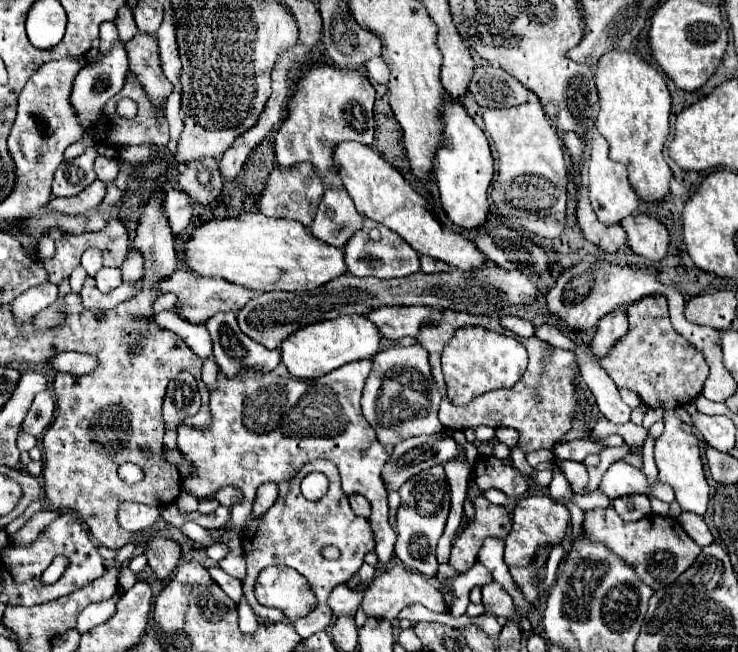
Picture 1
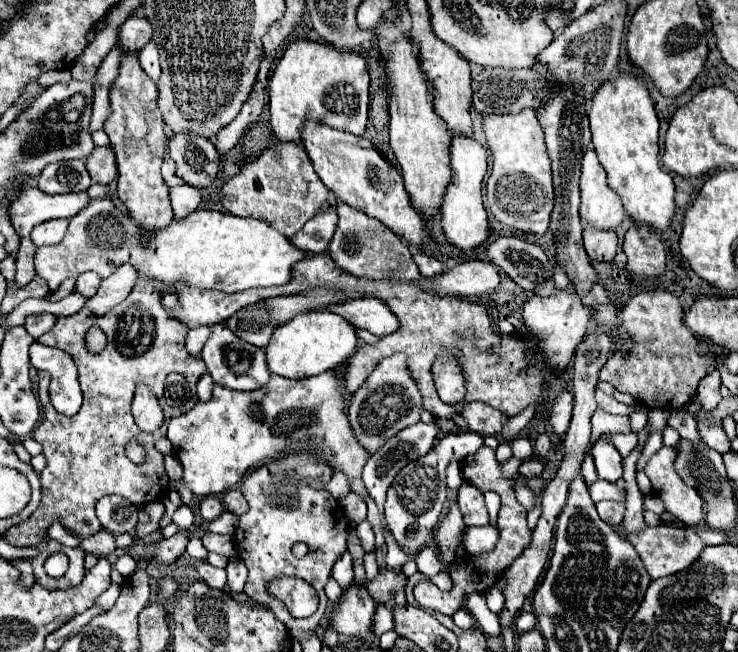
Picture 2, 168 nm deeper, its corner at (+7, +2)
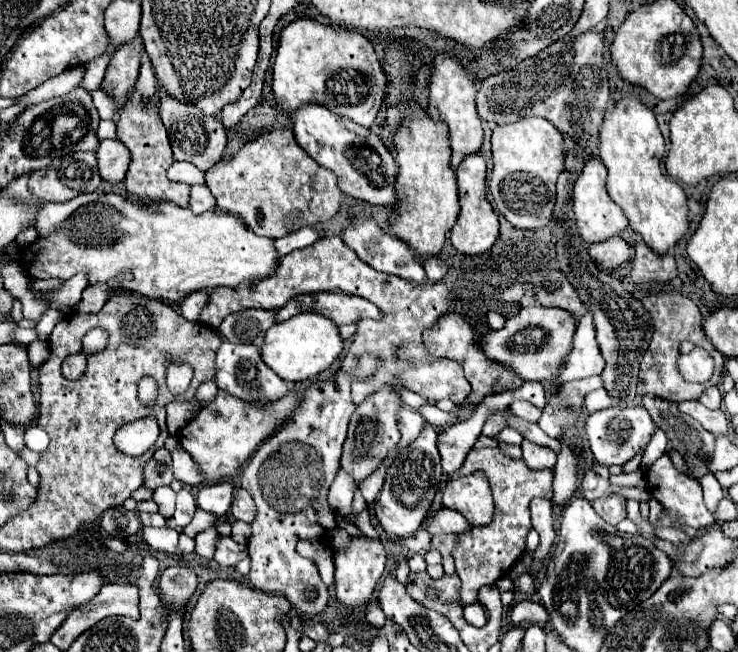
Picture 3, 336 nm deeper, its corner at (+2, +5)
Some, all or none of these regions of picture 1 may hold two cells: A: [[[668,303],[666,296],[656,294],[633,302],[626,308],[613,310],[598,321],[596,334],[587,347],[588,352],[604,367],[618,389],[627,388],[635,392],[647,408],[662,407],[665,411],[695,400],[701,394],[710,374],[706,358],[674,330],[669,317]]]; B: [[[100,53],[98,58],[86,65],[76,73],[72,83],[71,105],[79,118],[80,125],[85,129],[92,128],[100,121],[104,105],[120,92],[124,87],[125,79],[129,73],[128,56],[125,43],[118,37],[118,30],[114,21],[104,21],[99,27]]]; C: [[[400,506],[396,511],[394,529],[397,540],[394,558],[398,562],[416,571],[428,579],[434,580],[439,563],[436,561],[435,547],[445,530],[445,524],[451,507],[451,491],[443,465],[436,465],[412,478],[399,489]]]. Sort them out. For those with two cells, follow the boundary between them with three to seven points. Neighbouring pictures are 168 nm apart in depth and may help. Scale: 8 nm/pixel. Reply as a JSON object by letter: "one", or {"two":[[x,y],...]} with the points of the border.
{"A":{"two":[[624,308],[623,310],[627,318],[626,332],[604,356],[596,358]]},"B":"one","C":"one"}

